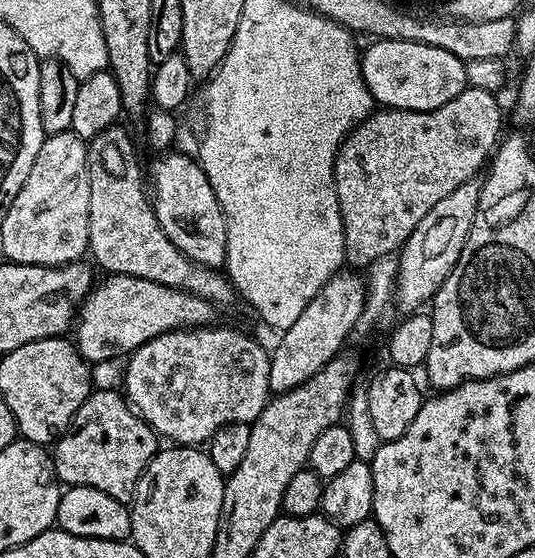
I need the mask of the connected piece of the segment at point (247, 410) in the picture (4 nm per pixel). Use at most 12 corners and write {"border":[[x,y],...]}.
{"border":[[232,327],[167,331],[122,394],[161,440],[204,445],[268,404],[269,352]]}

